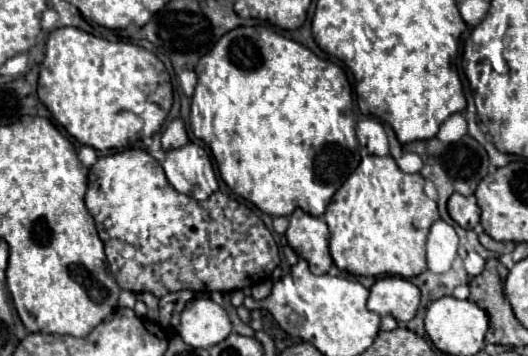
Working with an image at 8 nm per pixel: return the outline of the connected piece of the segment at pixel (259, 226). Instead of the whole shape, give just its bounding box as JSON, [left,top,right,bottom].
[86,148,278,296]

